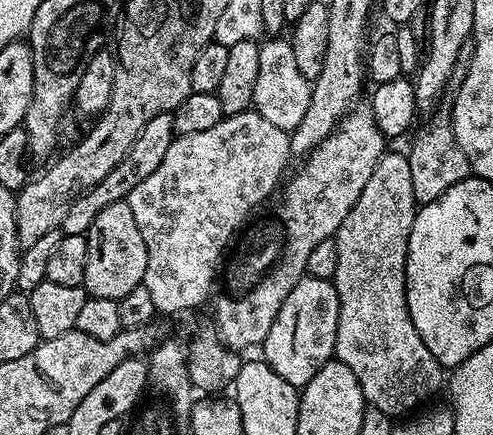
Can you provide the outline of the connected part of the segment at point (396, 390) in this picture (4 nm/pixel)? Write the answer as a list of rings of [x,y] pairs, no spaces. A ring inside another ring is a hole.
[[[387,150],[377,166],[373,166],[373,175],[369,182],[365,182],[361,198],[357,198],[353,210],[349,210],[345,222],[341,222],[333,237],[337,246],[337,270],[333,283],[339,299],[334,359],[345,362],[345,366],[357,374],[364,401],[392,418],[402,417],[407,414],[402,412],[417,407],[426,396],[433,395],[439,383],[445,380],[444,369],[437,358],[429,354],[429,346],[421,342],[421,334],[417,334],[417,326],[413,326],[407,305],[407,251],[416,211],[413,177],[409,175],[406,155],[402,151]]]

